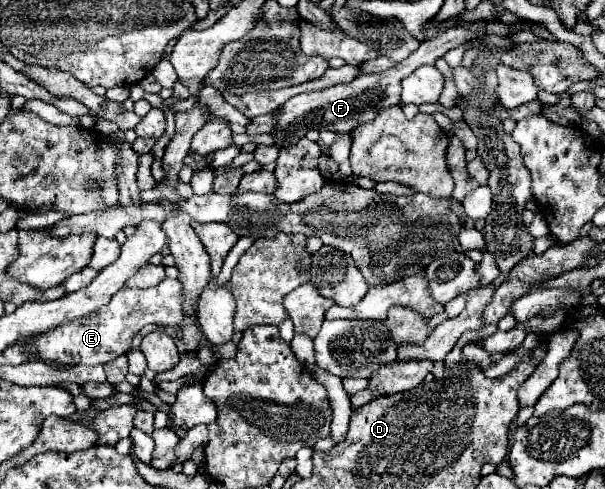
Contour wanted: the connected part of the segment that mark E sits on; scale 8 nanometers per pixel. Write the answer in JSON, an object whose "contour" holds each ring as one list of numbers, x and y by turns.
{"contour":[[174,278,162,280,162,284,154,288,122,288,112,300,98,308,94,314,86,318,78,318,78,322,68,322,66,326,56,326,38,338,28,338,22,342,34,344,36,352,44,360,56,360,62,364,106,364,120,354,130,350,132,338,146,324,162,324,164,328,182,328,184,324,184,296,182,284]]}

